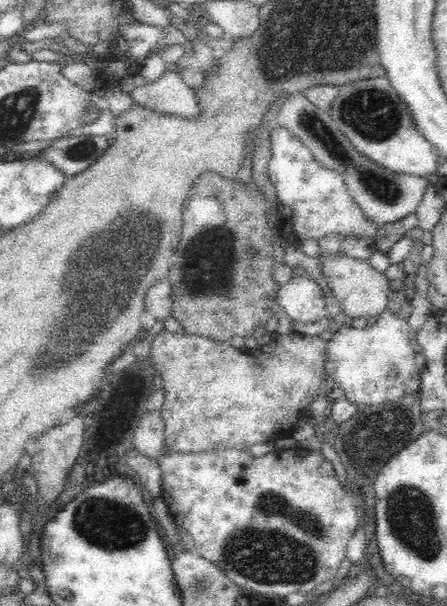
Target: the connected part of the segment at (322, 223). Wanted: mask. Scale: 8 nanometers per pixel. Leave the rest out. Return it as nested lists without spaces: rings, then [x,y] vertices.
[[[272,125],[270,141],[272,158],[267,175],[276,189],[281,218],[277,234],[281,239],[313,246],[329,234],[375,238],[379,227],[364,216],[338,172],[320,166],[304,142],[284,127]]]

